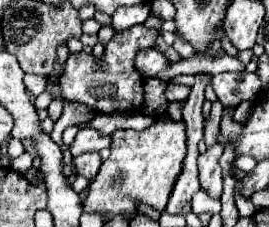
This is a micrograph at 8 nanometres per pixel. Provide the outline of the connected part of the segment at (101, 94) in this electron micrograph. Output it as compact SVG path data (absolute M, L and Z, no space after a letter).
M131 26L127 30L117 32L107 44L105 52L99 58L99 68L93 70L95 56L93 54L69 54L67 58L67 68L63 76L59 78L61 82L61 92L63 98L71 102L81 102L87 108L91 108L95 114L123 114L123 112L143 112L145 108L145 90L143 90L143 76L135 68L135 56L141 50L155 48L155 40L159 36L159 30L149 30L145 26Z

